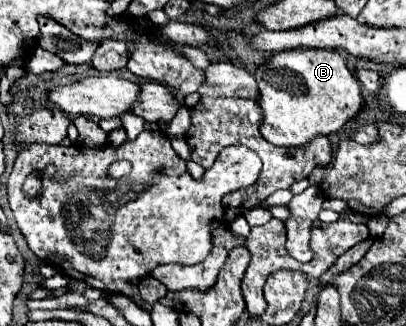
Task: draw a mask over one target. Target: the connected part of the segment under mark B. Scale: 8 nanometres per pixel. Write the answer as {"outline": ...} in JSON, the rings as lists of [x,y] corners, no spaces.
{"outline":[[[298,48],[276,52],[268,64],[256,70],[254,78],[262,90],[262,98],[258,100],[264,110],[262,136],[274,146],[300,148],[316,136],[340,132],[364,108],[356,76],[334,50]]]}

